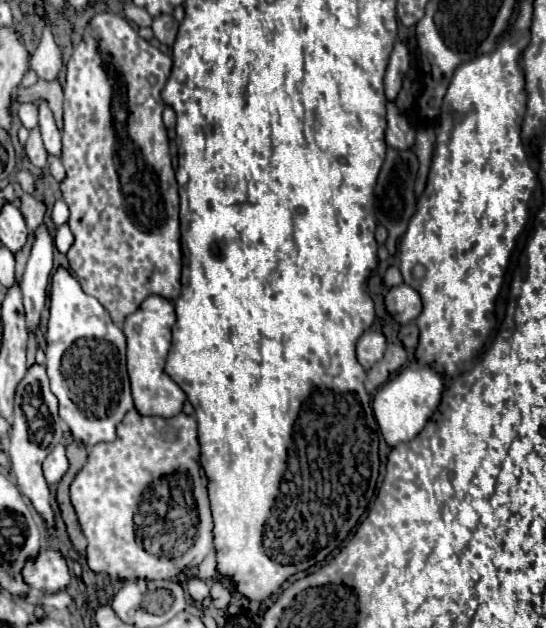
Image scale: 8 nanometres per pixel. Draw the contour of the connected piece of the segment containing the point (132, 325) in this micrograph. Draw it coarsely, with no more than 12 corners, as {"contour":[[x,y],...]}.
{"contour":[[148,296],[126,318],[128,378],[142,416],[172,418],[186,394],[164,372],[174,306]]}

